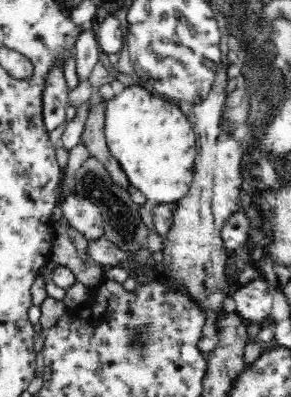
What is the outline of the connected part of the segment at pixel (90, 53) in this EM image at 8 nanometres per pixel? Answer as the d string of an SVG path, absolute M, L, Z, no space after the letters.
M86 21L83 24L84 33L77 37L75 46L75 66L76 75L79 83L88 80L93 66L99 60L101 52L99 43L97 43L95 24L92 21Z

